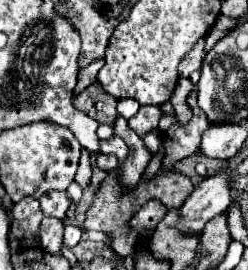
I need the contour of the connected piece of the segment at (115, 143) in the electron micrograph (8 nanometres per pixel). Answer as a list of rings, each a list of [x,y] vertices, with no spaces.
[[[112,136],[108,140],[100,140],[100,152],[102,154],[114,154],[120,158],[120,164],[124,162],[124,158],[128,156],[128,146],[124,144],[122,138],[118,136]]]

